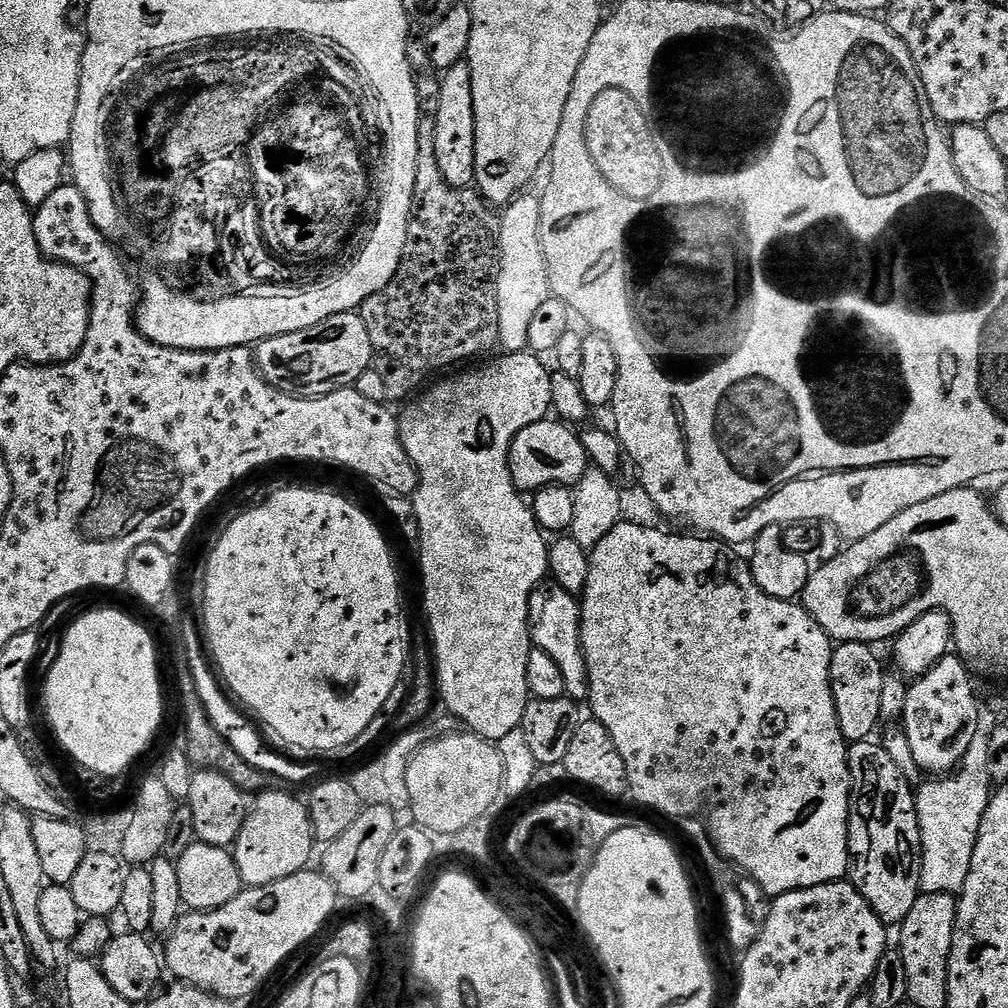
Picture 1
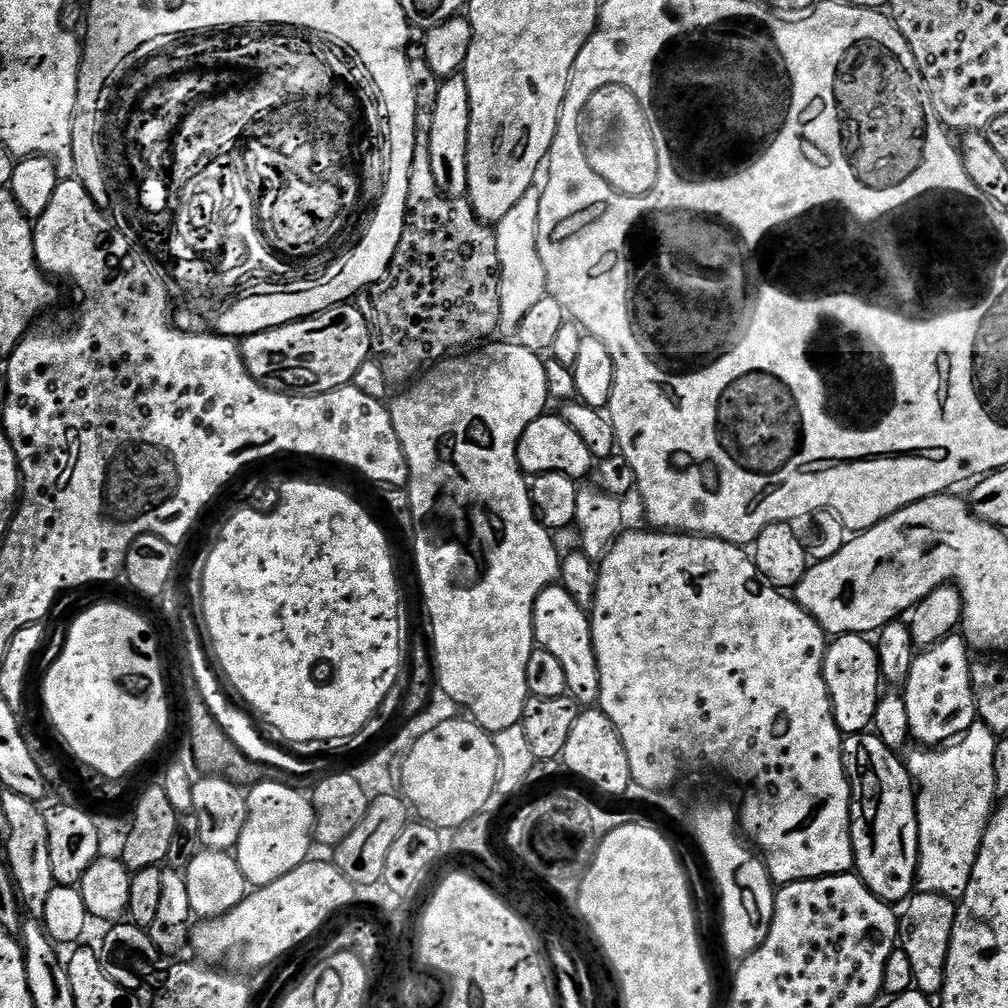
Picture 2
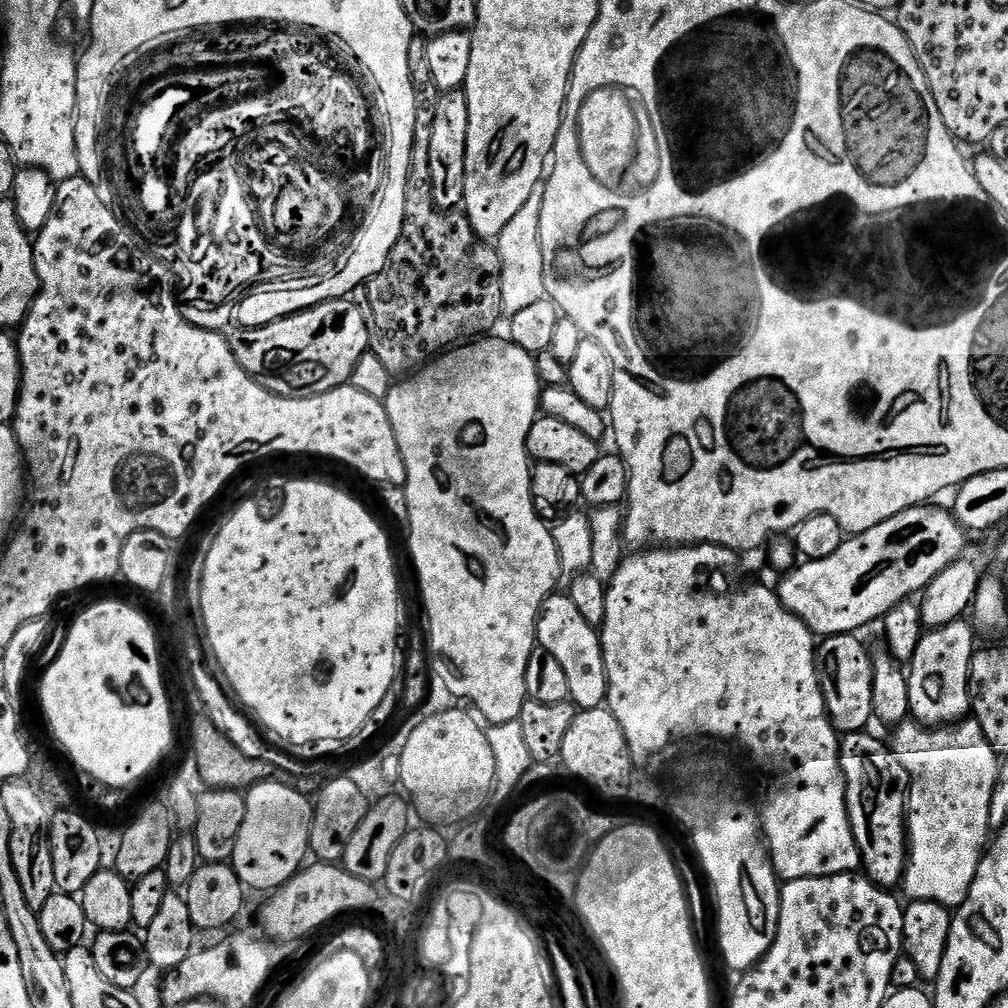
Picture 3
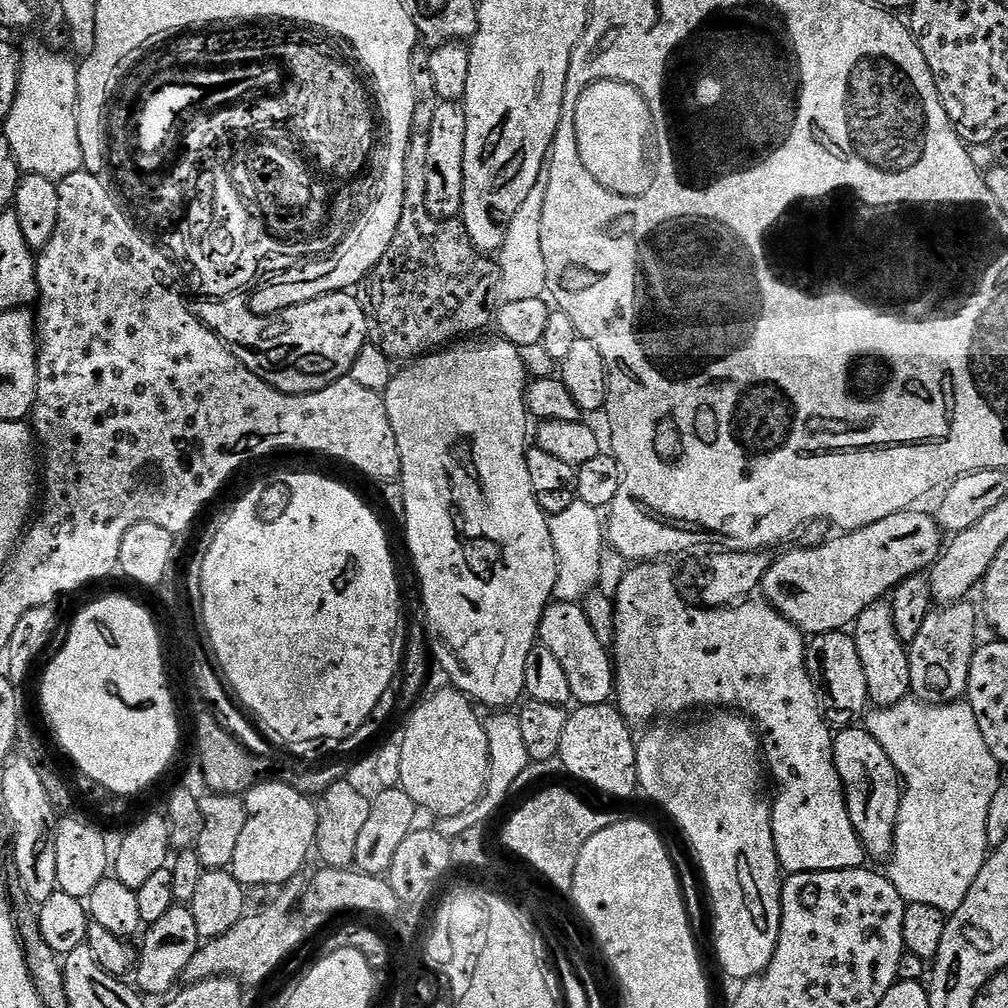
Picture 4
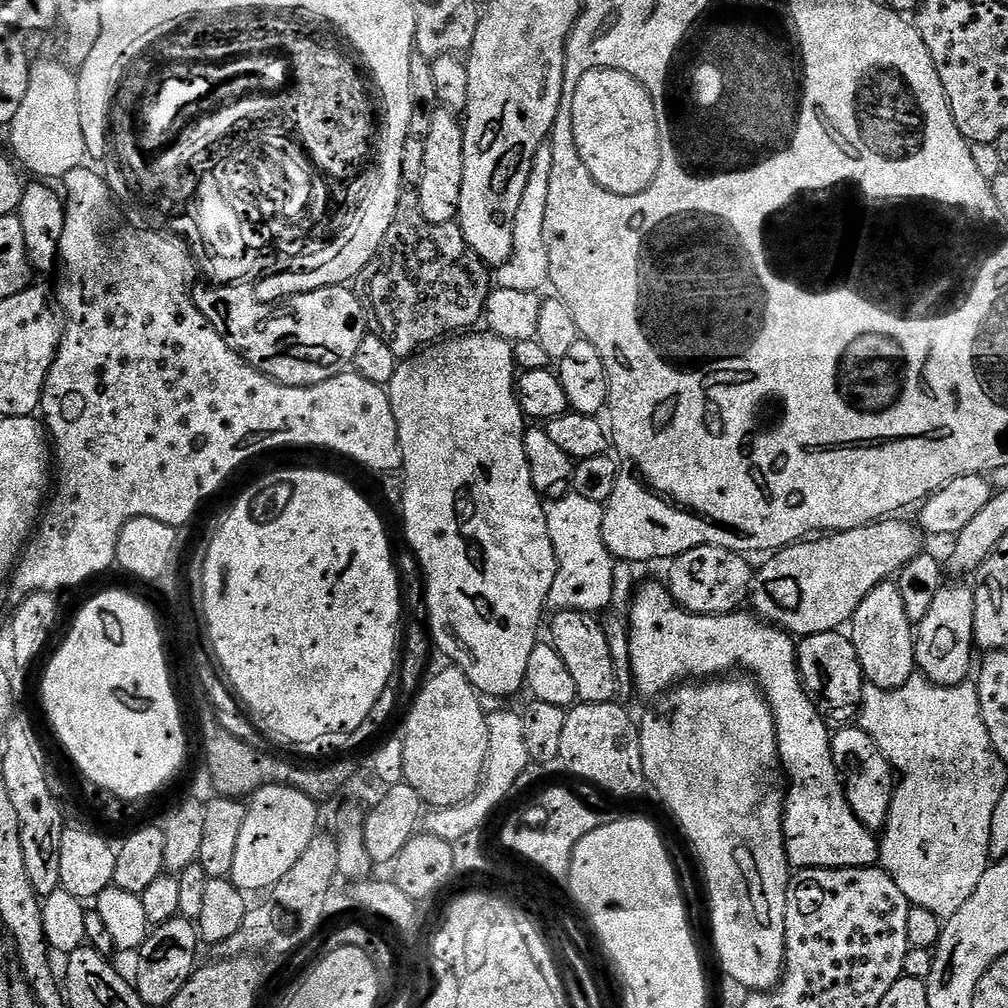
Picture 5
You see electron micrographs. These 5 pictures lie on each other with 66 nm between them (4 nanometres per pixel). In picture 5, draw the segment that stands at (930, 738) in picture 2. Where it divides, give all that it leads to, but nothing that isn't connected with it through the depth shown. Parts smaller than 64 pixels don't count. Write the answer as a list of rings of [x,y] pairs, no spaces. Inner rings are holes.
[[[948,582],[938,590],[938,594],[934,594],[934,602],[930,602],[930,614],[926,614],[926,618],[915,625],[916,666],[919,675],[929,683],[953,688],[955,684],[963,684],[969,679],[974,668],[973,610],[973,589],[969,585],[967,588],[964,584]]]

